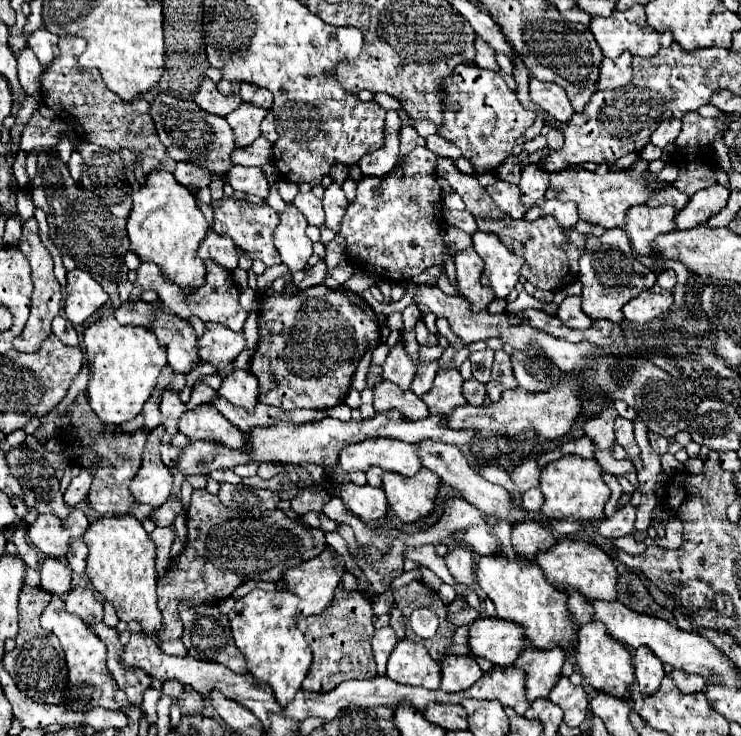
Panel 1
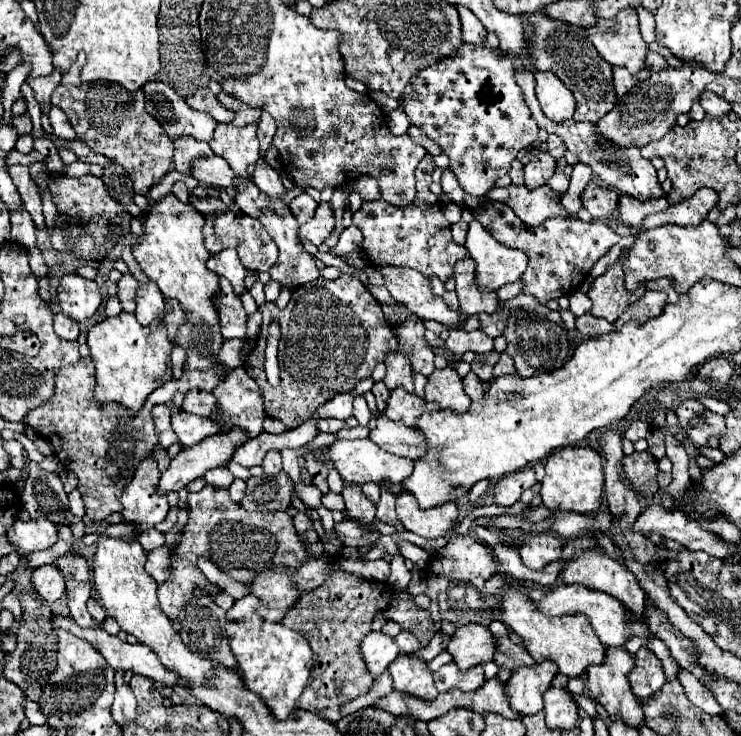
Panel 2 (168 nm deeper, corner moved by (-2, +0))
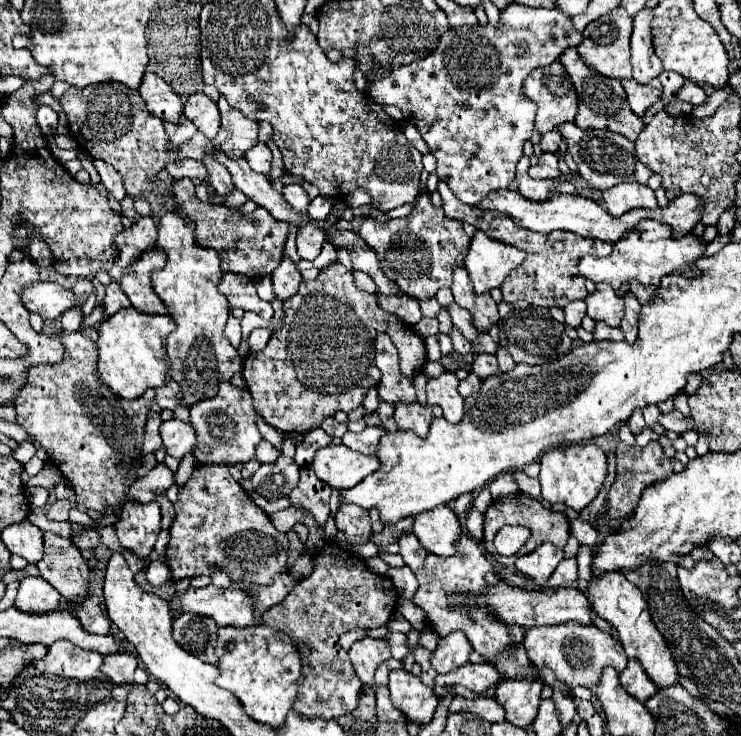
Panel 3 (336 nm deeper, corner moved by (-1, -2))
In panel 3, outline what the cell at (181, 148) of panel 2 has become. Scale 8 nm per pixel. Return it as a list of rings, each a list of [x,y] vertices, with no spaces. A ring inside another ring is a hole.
[[[183,118],[183,126],[175,126],[171,122],[165,122],[165,130],[167,130],[167,136],[169,136],[169,148],[171,150],[189,142],[191,136],[197,132],[195,126],[191,122],[187,122],[187,118]]]

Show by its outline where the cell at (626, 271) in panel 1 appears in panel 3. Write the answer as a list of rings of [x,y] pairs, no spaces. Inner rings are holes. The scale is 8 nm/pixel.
[[[599,286],[585,298],[585,304],[589,318],[601,320],[609,326],[619,326],[625,316],[625,300],[617,296],[611,286]]]

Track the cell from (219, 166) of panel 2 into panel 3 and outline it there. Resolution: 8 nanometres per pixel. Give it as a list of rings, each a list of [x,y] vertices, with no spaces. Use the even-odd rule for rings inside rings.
[[[175,160],[175,162],[169,162],[165,168],[175,180],[177,178],[207,180],[207,168],[205,168],[205,164],[201,160]]]

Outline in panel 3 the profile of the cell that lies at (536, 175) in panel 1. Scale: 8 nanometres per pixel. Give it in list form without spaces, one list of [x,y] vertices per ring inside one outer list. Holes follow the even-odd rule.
[[[543,152],[539,156],[539,164],[529,168],[529,176],[535,180],[547,180],[547,178],[557,178],[561,172],[557,168],[557,154],[547,154]]]

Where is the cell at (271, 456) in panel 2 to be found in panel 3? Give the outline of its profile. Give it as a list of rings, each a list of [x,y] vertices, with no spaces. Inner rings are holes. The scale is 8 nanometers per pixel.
[[[261,440],[261,442],[257,444],[257,460],[259,460],[261,464],[271,464],[271,462],[277,460],[277,456],[279,456],[279,450],[277,450],[271,442]]]

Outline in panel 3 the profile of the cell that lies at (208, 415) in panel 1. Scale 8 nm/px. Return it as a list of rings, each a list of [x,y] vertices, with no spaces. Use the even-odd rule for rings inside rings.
[[[173,418],[173,420],[167,420],[161,424],[161,438],[163,438],[163,446],[165,446],[167,454],[181,458],[181,456],[193,452],[197,434],[189,422],[181,422],[181,420]]]

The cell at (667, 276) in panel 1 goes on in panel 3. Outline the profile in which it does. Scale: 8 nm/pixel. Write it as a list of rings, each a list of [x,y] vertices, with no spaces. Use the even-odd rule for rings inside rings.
[[[633,282],[631,284],[631,292],[639,298],[641,304],[649,304],[655,298],[655,288],[653,286],[643,286],[641,282]]]

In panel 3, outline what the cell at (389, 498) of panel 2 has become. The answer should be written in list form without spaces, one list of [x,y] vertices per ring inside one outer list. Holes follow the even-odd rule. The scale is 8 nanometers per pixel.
[[[405,534],[405,536],[401,536],[399,538],[399,546],[401,546],[401,556],[403,556],[403,560],[405,560],[405,564],[413,570],[413,572],[417,572],[421,566],[423,566],[423,560],[425,560],[425,556],[427,556],[427,550],[419,544],[419,540],[417,540],[417,536],[415,534]]]

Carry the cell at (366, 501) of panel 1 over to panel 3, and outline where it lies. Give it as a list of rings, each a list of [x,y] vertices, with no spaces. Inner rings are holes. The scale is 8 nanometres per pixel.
[[[343,504],[335,512],[335,524],[351,544],[365,544],[371,534],[369,512],[355,504]]]

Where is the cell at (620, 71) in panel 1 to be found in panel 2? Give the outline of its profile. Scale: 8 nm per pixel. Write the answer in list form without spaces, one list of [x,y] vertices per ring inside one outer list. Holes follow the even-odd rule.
[[[614,68],[614,88],[618,96],[626,96],[638,82],[648,80],[650,70],[640,70],[638,74],[630,74],[626,68]]]

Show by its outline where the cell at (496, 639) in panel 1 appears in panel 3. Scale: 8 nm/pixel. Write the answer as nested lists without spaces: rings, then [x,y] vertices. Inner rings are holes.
[[[455,630],[449,636],[439,640],[439,646],[431,656],[431,666],[439,674],[447,674],[447,672],[467,664],[471,652],[473,652],[473,646],[467,640],[467,636],[461,630]]]

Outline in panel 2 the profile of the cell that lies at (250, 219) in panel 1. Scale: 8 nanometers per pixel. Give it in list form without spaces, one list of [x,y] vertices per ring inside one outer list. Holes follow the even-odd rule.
[[[190,196],[190,204],[206,217],[203,228],[204,244],[212,254],[222,252],[226,248],[234,248],[240,254],[240,262],[244,264],[244,268],[250,268],[256,272],[268,272],[276,264],[278,247],[258,218],[240,212],[236,204],[232,204],[230,208],[224,206],[220,198]]]

